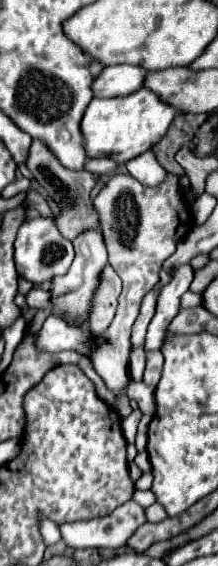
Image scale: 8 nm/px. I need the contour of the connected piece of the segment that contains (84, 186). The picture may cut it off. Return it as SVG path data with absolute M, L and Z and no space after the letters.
M32 139L32 145L30 145L28 157L26 157L26 167L30 169L30 173L34 175L34 179L46 191L52 191L50 193L50 195L54 195L52 199L54 201L60 201L60 215L56 217L56 225L60 227L60 233L66 239L72 241L80 233L86 233L86 231L92 231L92 229L100 229L98 211L92 209L92 203L90 203L90 191L92 191L92 187L96 185L96 179L98 179L96 175L92 175L88 171L72 171L72 169L66 169L56 159L56 155L40 139Z

